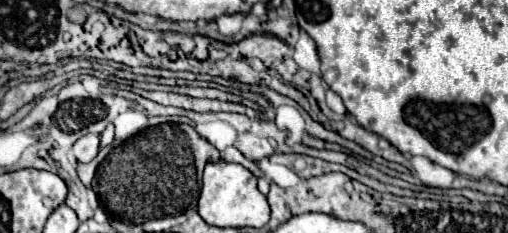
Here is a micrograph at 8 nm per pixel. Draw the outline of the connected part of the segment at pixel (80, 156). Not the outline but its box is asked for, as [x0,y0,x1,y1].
[73,134,101,162]

